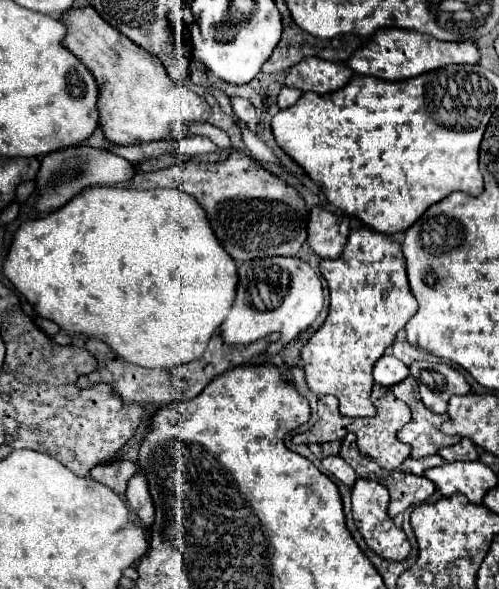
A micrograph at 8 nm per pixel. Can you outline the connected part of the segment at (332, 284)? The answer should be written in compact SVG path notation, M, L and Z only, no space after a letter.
M361 227L351 231L345 251L337 259L321 259L319 263L321 275L329 287L329 315L319 331L303 345L301 349L301 365L307 373L307 385L317 395L335 395L339 399L339 411L345 417L373 417L375 407L371 403L371 387L373 387L373 365L385 351L393 345L395 335L405 323L415 315L417 301L409 289L405 257L401 251L401 243L385 237L369 227Z

